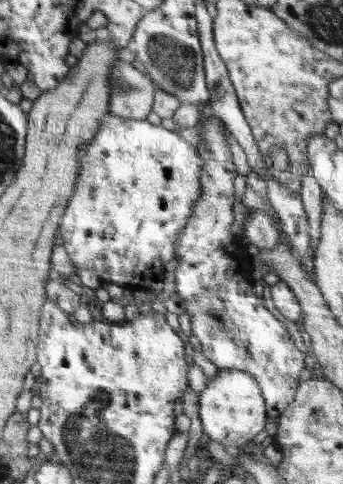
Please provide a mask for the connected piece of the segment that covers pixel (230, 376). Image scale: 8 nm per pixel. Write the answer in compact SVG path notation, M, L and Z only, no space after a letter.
M218 370L214 378L208 379L206 388L200 392L198 403L203 432L212 441L217 441L230 450L252 441L266 425L262 389L255 376L246 371Z

